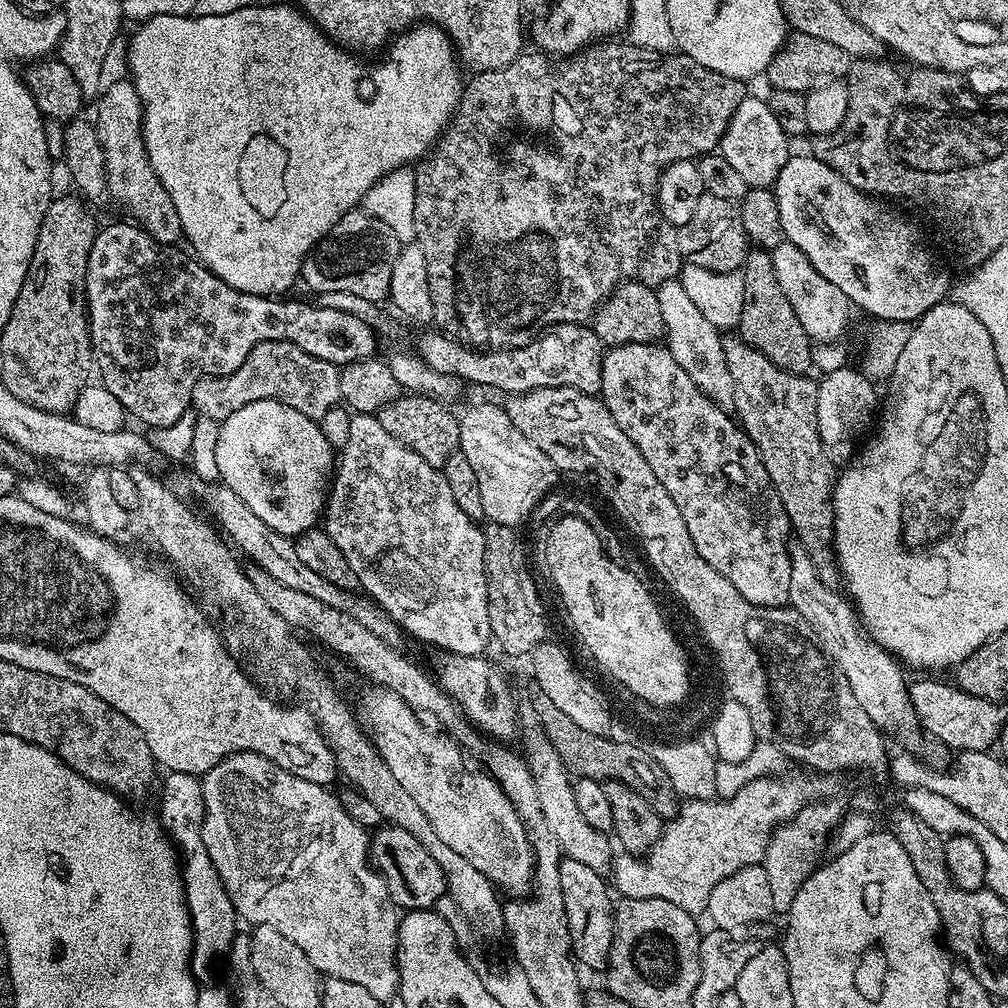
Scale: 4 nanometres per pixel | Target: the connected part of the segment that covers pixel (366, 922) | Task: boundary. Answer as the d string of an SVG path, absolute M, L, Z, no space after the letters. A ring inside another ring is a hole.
M235 752L218 762L211 770L202 777L202 794L204 795L204 821L200 824L202 842L210 854L210 862L214 862L214 870L218 870L218 878L222 878L222 886L226 886L226 894L230 894L230 902L236 907L236 915L241 921L249 920L249 925L265 924L274 926L278 934L286 934L306 958L315 966L317 972L325 977L346 978L346 982L354 982L364 989L370 990L374 998L381 1002L387 1002L397 995L400 986L400 975L396 965L396 943L398 942L398 926L400 916L396 904L390 898L386 890L386 882L376 873L375 868L370 866L368 859L369 833L346 810L339 802L337 793L329 790L323 784L306 782L306 778L298 778L253 752Z

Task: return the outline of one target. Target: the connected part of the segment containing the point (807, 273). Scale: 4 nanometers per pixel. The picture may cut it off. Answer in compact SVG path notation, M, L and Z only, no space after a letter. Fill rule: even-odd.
M783 239L777 248L771 249L774 275L778 277L778 286L782 286L782 294L786 294L786 302L790 302L794 314L798 314L798 322L802 322L802 330L806 330L808 339L813 342L836 342L841 339L844 327L848 324L848 308L850 302L834 282L826 282L822 274L794 246Z

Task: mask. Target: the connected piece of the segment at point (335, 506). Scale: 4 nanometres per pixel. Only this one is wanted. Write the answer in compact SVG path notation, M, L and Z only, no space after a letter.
M356 414L350 422L350 434L346 437L344 447L339 449L338 463L334 468L334 475L330 481L330 491L326 501L326 507L322 513L322 527L327 532L334 546L342 550L342 558L354 570L356 583L375 603L384 609L384 613L394 621L405 633L408 632L416 640L424 644L433 644L440 652L453 652L463 656L479 656L485 651L484 647L492 640L490 630L490 614L488 613L488 587L486 586L486 570L484 569L484 530L477 521L458 507L458 502L450 491L450 482L446 482L443 471L430 462L418 458L414 450L402 446L398 438L393 438L382 422L378 422L375 414Z

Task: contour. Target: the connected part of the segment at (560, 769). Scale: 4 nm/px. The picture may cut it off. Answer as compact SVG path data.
M524 702L519 705L518 728L522 733L522 740L524 736L524 752L528 755L526 763L532 781L536 783L538 802L542 802L542 815L546 817L554 838L558 838L561 853L569 860L590 866L590 870L607 873L614 863L613 841L605 833L594 830L594 826L589 826L585 816L578 811L568 767L562 762L562 758L558 758L558 750L550 746L550 738L546 738L538 722L538 714L534 714L532 703Z

